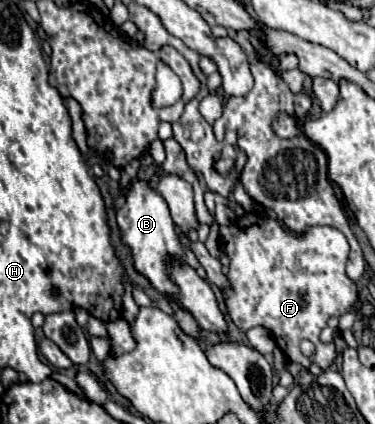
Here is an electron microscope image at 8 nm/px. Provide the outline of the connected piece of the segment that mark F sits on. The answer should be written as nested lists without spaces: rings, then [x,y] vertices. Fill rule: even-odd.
[[[245,214],[241,220],[229,226],[221,226],[219,234],[221,234],[223,248],[231,258],[227,276],[229,276],[229,282],[233,284],[233,296],[225,296],[225,300],[227,300],[227,310],[233,324],[241,332],[247,332],[253,326],[263,326],[273,334],[275,344],[287,354],[287,360],[297,362],[305,368],[309,368],[311,362],[317,362],[321,368],[327,368],[335,360],[335,346],[323,344],[319,340],[319,334],[331,316],[341,316],[359,304],[357,286],[345,274],[345,264],[349,254],[349,244],[345,236],[337,232],[337,228],[313,226],[305,232],[303,238],[295,238],[291,232],[285,232],[283,224],[279,224],[277,220],[257,216],[257,214]],[[303,338],[315,344],[313,356],[301,354],[299,342]]]

